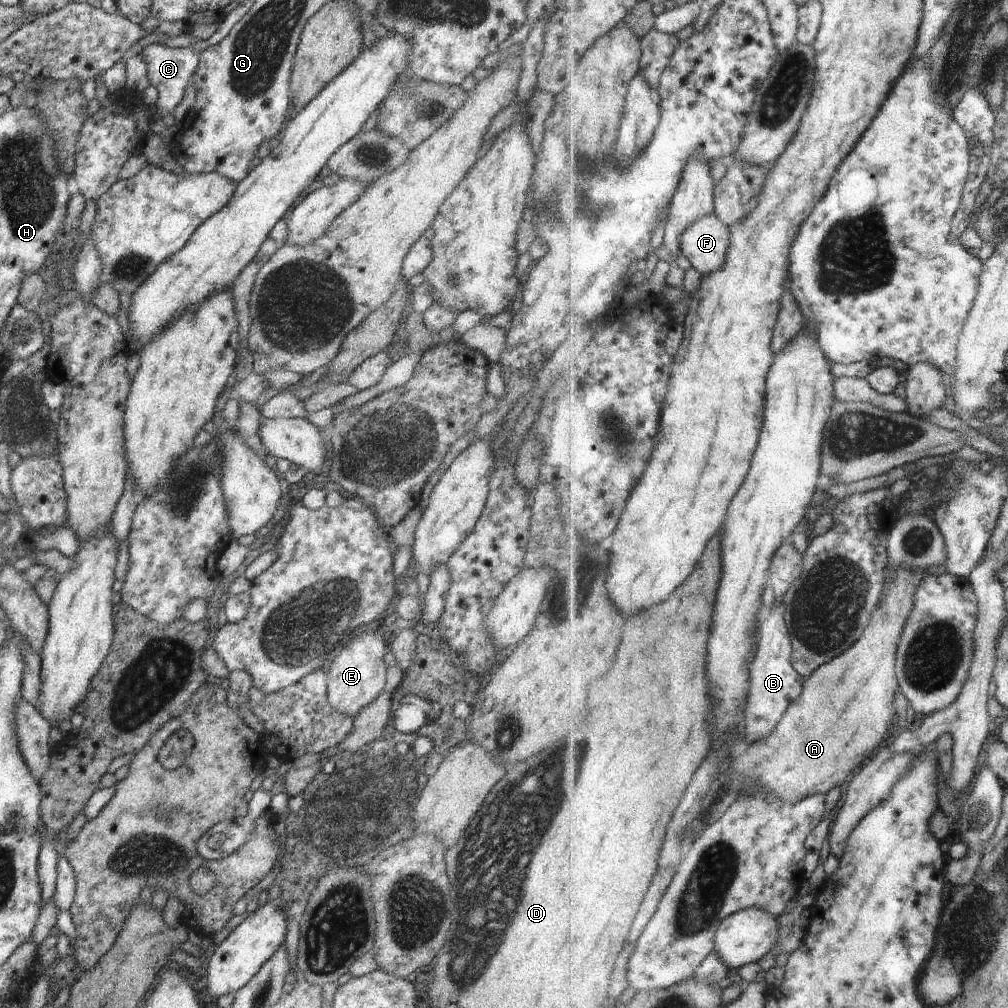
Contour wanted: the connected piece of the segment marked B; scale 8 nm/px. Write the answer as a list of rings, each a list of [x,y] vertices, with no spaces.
[[[784,598],[776,600],[769,617],[761,624],[758,654],[751,664],[751,694],[746,706],[747,724],[742,730],[745,740],[752,746],[764,741],[775,730],[790,705],[803,693],[808,678],[801,675],[793,663],[793,642],[788,628],[787,606]]]

